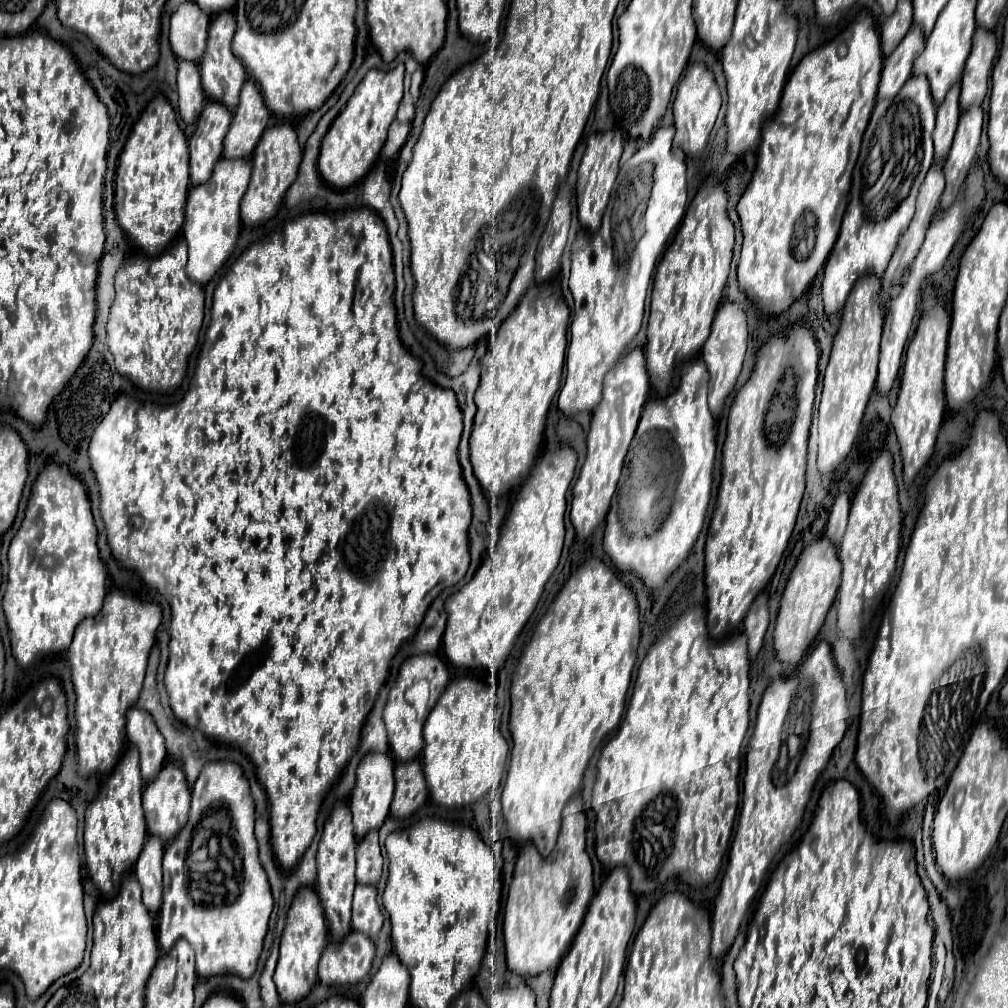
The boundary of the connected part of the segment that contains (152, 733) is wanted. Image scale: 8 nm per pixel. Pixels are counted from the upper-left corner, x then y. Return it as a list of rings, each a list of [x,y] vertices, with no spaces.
[[[132,707],[126,717],[126,735],[128,735],[128,741],[140,753],[142,779],[146,783],[152,781],[166,763],[164,737],[160,735],[154,719],[146,711]]]

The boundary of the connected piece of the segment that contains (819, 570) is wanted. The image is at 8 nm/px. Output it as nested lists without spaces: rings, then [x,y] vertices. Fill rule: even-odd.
[[[826,537],[814,541],[802,551],[788,579],[788,585],[784,589],[784,595],[780,601],[780,613],[774,629],[774,649],[782,663],[790,663],[792,667],[796,667],[802,661],[806,649],[810,647],[820,627],[824,625],[828,609],[834,603],[836,591],[840,585],[840,575],[842,575],[842,565],[840,565],[836,547],[830,545]]]

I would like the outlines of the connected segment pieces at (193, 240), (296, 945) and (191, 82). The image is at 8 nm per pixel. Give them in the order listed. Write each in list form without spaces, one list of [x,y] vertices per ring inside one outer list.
[[[220,159],[212,179],[188,193],[184,221],[184,239],[188,243],[186,275],[198,285],[206,285],[234,251],[240,233],[240,201],[248,189],[250,169],[252,165],[246,159]]]
[[[302,889],[302,893],[296,895],[288,911],[286,927],[280,941],[280,957],[274,973],[274,983],[278,987],[280,1001],[284,1001],[286,1005],[292,1005],[310,993],[312,985],[318,981],[318,975],[316,975],[318,961],[326,945],[328,945],[328,929],[326,929],[326,919],[324,919],[318,895],[314,889]]]
[[[178,61],[178,95],[182,121],[194,123],[204,109],[206,95],[200,85],[200,69],[192,61]]]

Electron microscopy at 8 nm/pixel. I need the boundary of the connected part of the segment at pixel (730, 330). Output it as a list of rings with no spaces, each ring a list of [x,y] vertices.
[[[722,303],[714,323],[712,323],[712,333],[702,349],[702,359],[706,363],[706,369],[710,373],[710,395],[708,395],[708,403],[710,403],[710,411],[714,417],[718,417],[722,413],[724,401],[728,397],[728,393],[734,389],[736,379],[740,375],[742,369],[742,361],[744,361],[744,353],[746,353],[746,341],[748,341],[748,327],[746,327],[746,313],[740,309],[740,305],[736,303]]]

